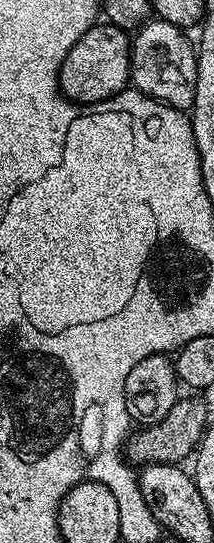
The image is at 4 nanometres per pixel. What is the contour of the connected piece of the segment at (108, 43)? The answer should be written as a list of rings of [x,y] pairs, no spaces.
[[[108,21],[96,22],[83,34],[81,41],[69,49],[69,57],[59,71],[59,88],[76,103],[103,103],[128,90],[131,83],[131,46],[133,39],[123,30]]]

